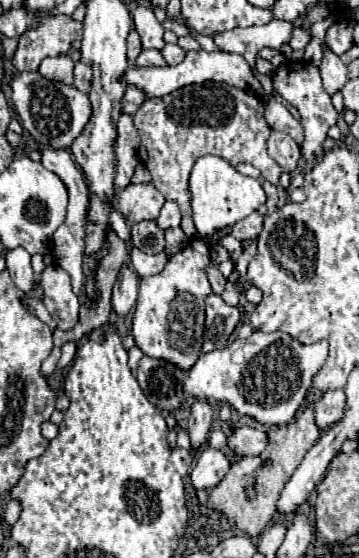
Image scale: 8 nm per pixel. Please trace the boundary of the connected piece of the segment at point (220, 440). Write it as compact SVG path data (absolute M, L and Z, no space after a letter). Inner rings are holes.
M213 430L213 432L211 432L211 436L209 436L209 446L211 446L211 448L215 448L215 450L225 452L231 464L241 460L241 457L233 454L233 452L229 449L229 446L227 446L227 436L223 434L223 430Z

